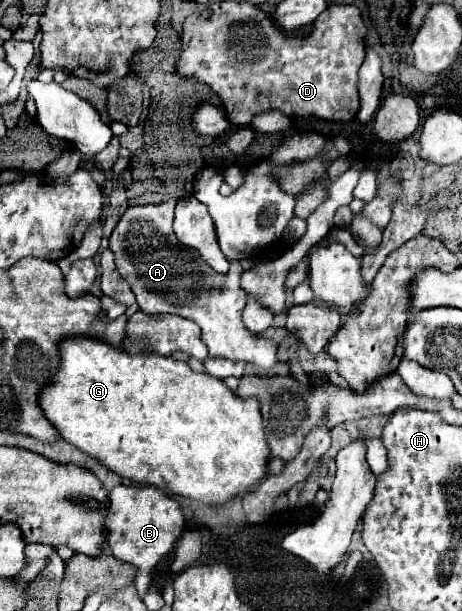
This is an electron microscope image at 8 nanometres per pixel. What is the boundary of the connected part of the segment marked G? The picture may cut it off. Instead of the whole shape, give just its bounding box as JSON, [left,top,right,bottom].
[40,336,270,506]

